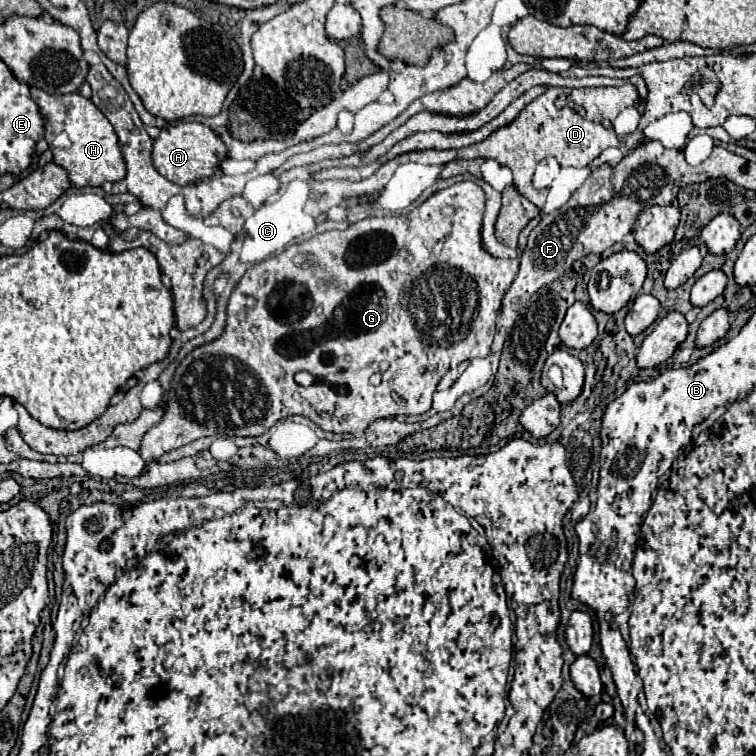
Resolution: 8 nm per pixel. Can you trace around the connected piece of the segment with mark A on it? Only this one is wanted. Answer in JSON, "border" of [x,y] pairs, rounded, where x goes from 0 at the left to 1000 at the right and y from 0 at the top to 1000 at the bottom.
{"border":[[[235,160],[214,168],[212,181],[204,187],[201,205],[204,221],[228,242],[243,247],[257,245],[265,237],[280,234],[291,224],[291,216],[302,208],[302,197],[278,168],[259,160]]]}

